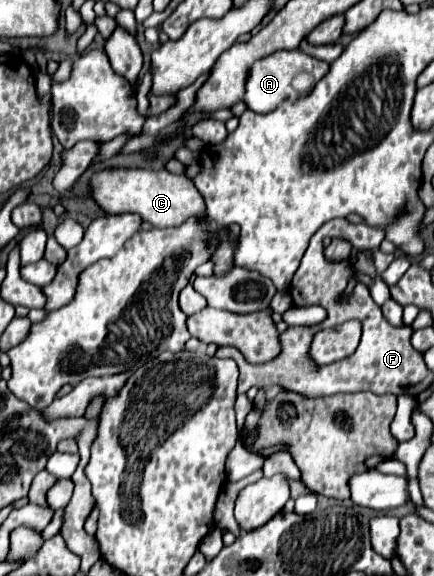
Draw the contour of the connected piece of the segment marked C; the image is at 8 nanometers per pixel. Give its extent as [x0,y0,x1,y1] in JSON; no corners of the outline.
[93,169,205,229]

